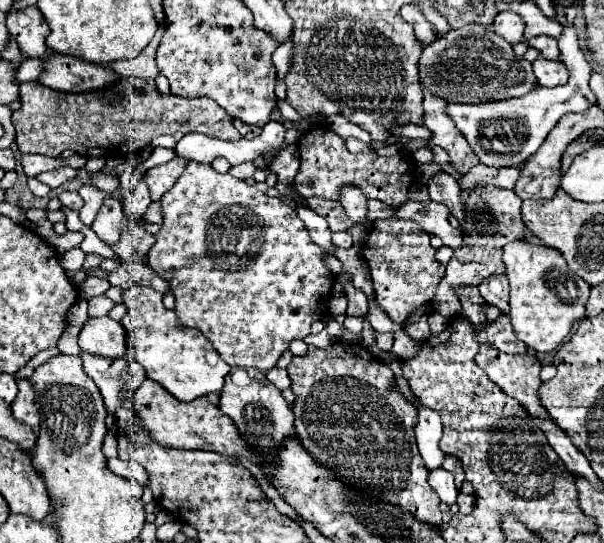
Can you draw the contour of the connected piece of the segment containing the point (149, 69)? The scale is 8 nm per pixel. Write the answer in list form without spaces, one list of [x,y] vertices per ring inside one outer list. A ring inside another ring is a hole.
[[[163,20],[154,38],[150,44],[148,44],[148,48],[144,50],[144,54],[140,54],[138,58],[132,58],[132,60],[118,60],[118,62],[112,62],[112,64],[108,64],[108,68],[110,68],[112,72],[116,72],[118,76],[156,78],[156,76],[158,76],[158,66],[155,60],[156,51],[166,30],[167,27]]]

